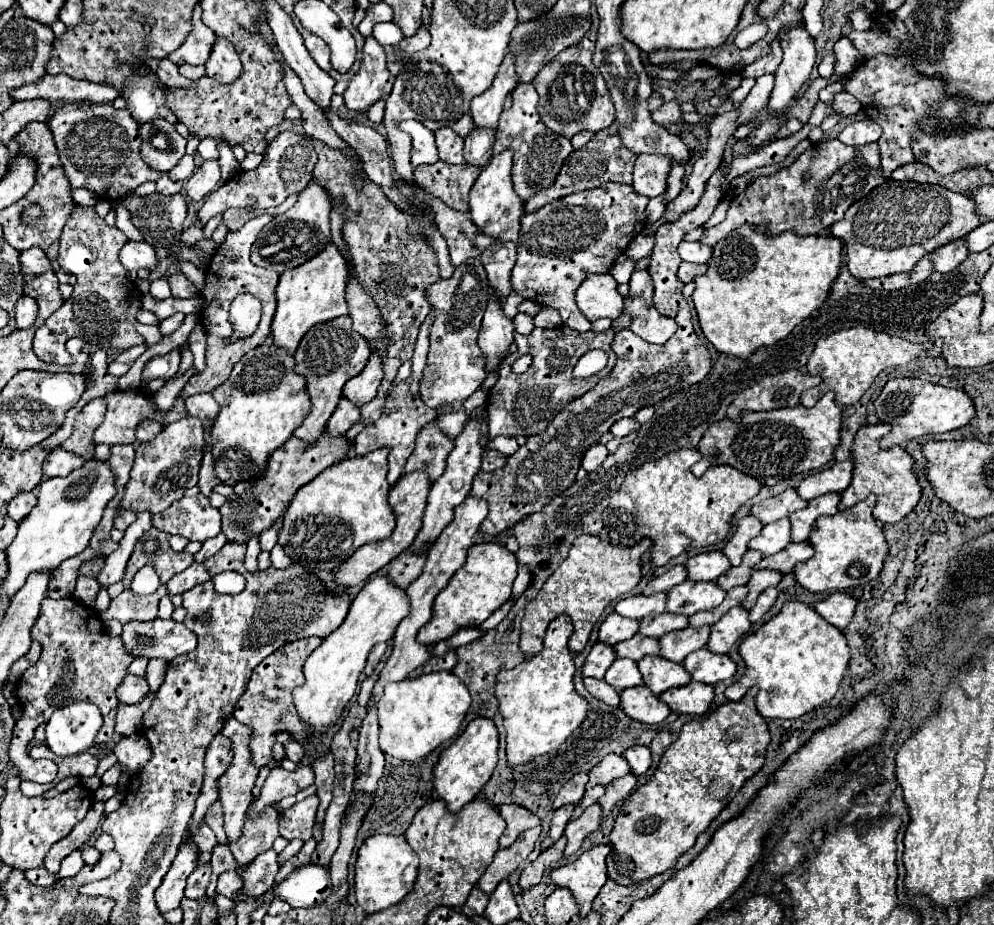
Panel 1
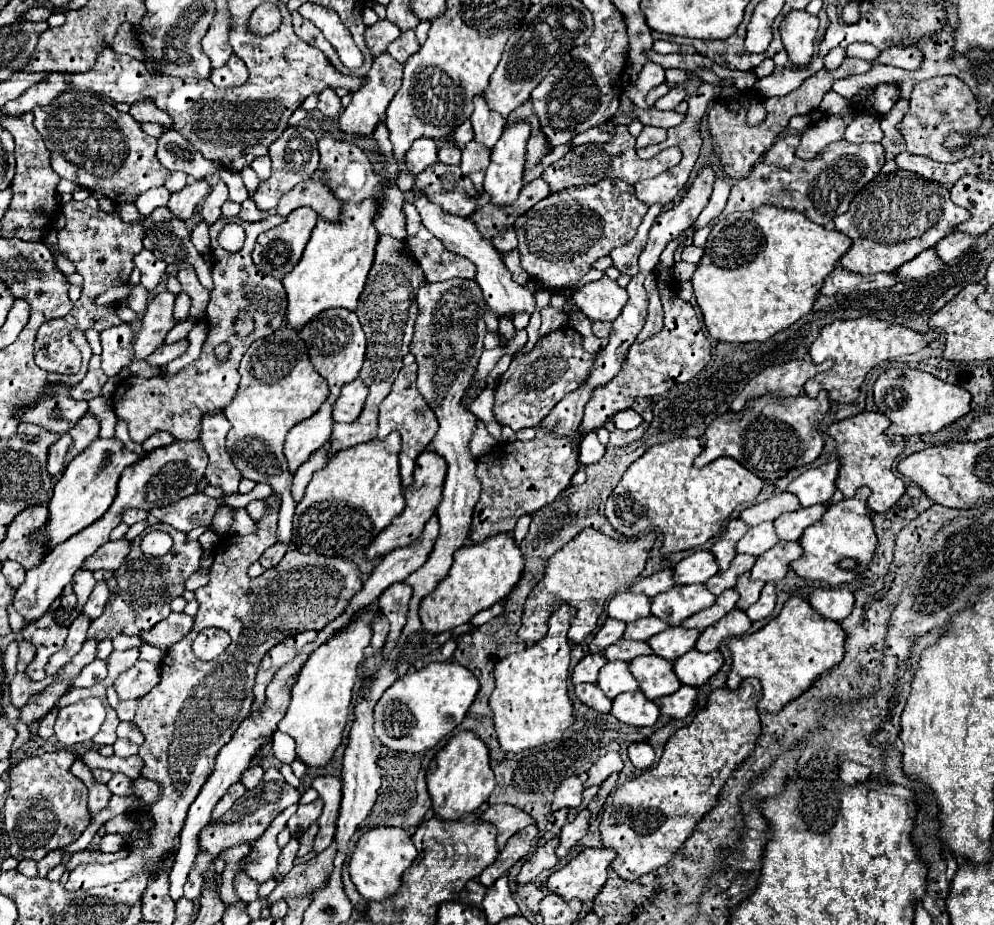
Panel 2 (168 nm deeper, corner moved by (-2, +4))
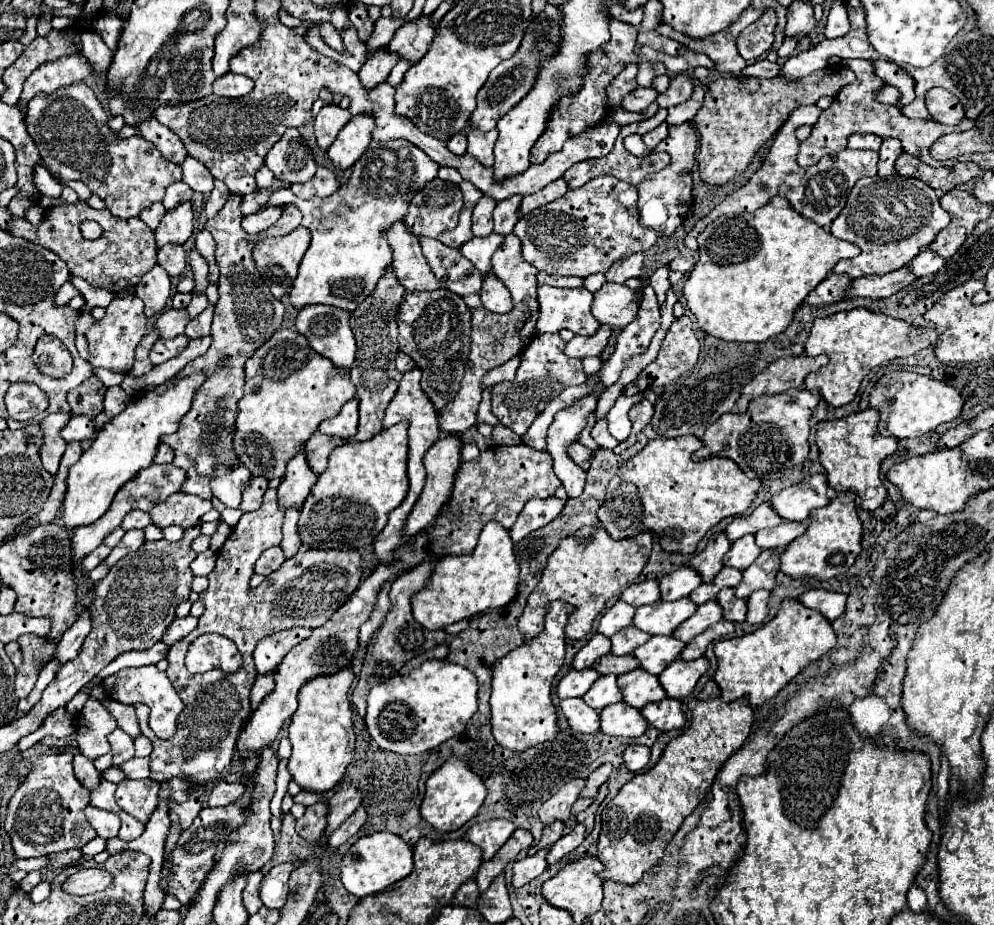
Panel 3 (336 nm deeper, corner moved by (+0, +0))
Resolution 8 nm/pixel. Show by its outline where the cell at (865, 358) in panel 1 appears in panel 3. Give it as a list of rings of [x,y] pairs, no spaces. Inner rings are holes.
[[[854,308],[850,312],[836,312],[834,316],[814,320],[814,326],[810,330],[810,336],[806,340],[806,354],[818,356],[826,354],[830,362],[818,370],[808,374],[806,388],[820,390],[822,398],[830,406],[846,406],[856,396],[862,378],[876,366],[880,366],[886,360],[900,358],[900,356],[912,356],[920,352],[926,346],[936,344],[938,334],[930,328],[916,328],[904,320],[874,314],[864,308]]]

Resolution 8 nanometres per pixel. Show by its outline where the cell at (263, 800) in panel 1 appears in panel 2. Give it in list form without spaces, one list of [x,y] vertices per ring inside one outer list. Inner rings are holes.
[[[268,768],[264,772],[262,782],[254,790],[246,790],[246,794],[238,800],[238,804],[234,804],[218,822],[210,822],[202,830],[202,834],[200,834],[200,852],[198,852],[196,862],[194,862],[194,870],[190,872],[188,882],[184,886],[184,896],[190,898],[190,900],[196,900],[202,894],[200,892],[202,886],[204,886],[202,874],[206,872],[208,864],[228,846],[234,846],[238,842],[254,842],[254,840],[258,840],[266,832],[268,824],[276,818],[276,814],[280,814],[284,808],[296,804],[300,800],[300,796],[302,796],[300,790],[290,786],[288,782],[284,782],[282,774],[276,768]]]

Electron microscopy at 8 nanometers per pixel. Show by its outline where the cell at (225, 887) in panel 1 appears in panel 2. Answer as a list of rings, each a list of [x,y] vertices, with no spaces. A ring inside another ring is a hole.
[[[246,872],[236,874],[234,890],[242,902],[252,902],[258,898],[258,884],[250,876],[246,876]]]

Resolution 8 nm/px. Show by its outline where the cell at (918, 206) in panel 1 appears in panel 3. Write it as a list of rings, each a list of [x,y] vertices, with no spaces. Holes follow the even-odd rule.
[[[894,174],[892,178],[862,178],[848,196],[846,206],[832,222],[830,232],[840,240],[850,240],[862,248],[860,256],[850,260],[840,260],[834,266],[836,274],[848,274],[852,280],[870,274],[888,274],[906,266],[916,258],[936,234],[950,222],[948,212],[940,206],[936,192],[916,180]]]

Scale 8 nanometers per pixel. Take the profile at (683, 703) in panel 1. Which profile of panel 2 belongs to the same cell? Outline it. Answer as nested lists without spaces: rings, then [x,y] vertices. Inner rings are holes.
[[[682,686],[678,692],[662,696],[658,700],[654,700],[660,708],[660,712],[664,716],[670,718],[686,718],[694,706],[696,706],[696,698],[698,698],[698,688],[690,688],[690,686]]]

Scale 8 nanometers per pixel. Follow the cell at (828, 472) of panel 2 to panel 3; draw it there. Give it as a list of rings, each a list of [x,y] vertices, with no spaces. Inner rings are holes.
[[[814,474],[808,480],[802,480],[770,498],[772,510],[780,514],[782,520],[804,522],[812,510],[826,506],[828,500],[828,482],[824,474]]]

